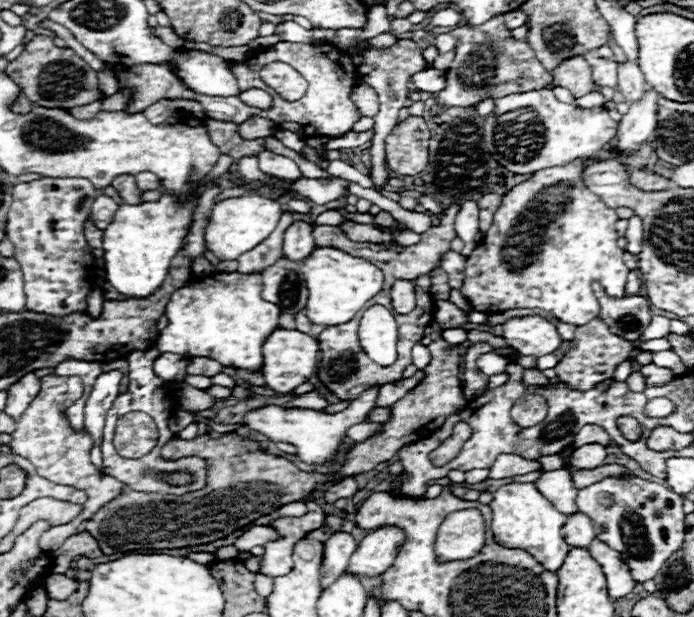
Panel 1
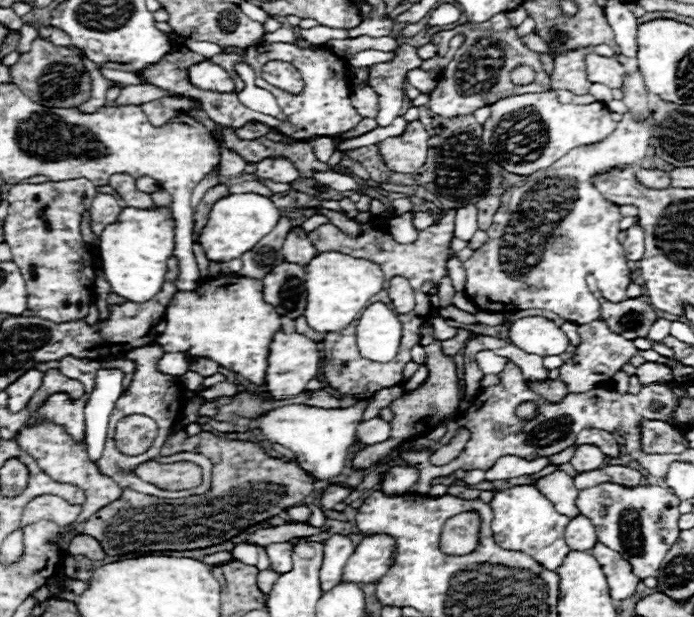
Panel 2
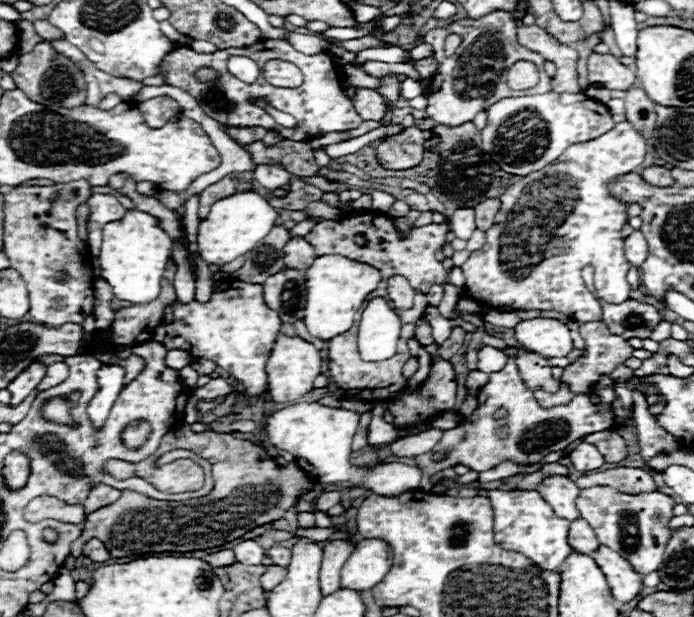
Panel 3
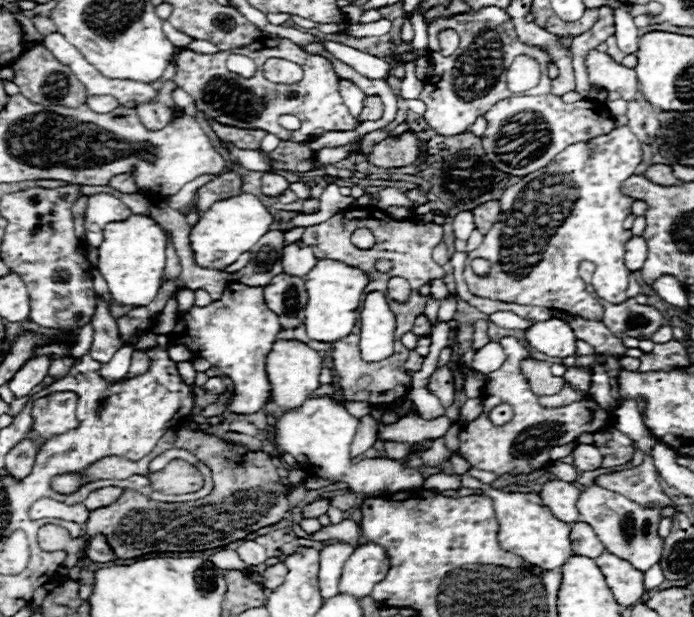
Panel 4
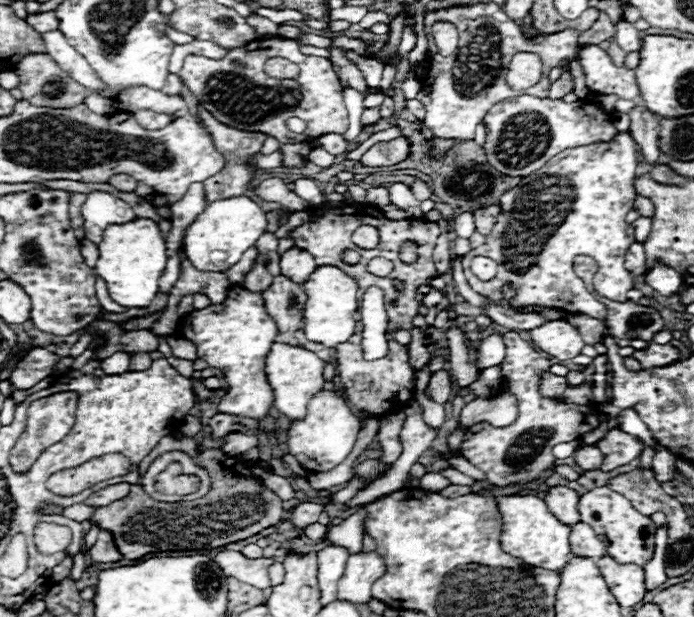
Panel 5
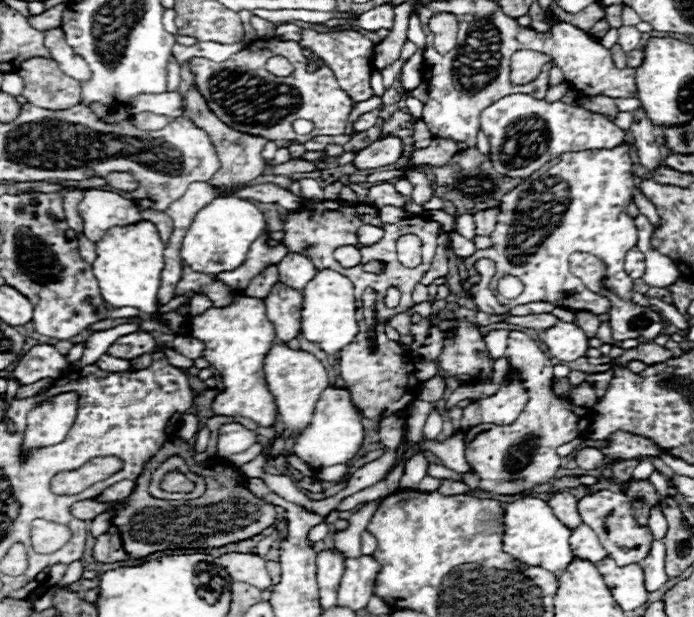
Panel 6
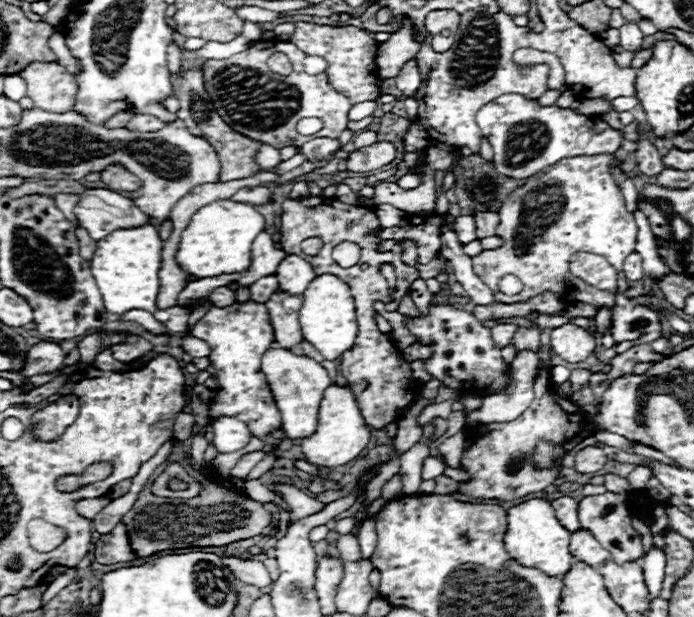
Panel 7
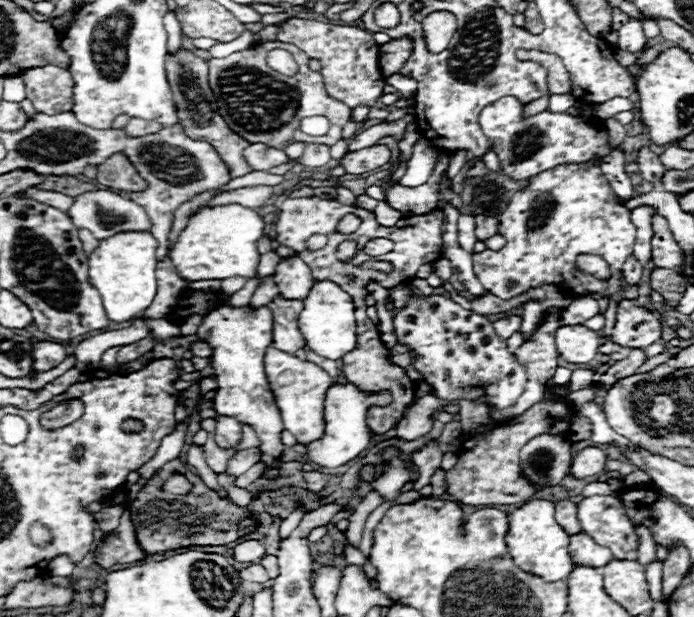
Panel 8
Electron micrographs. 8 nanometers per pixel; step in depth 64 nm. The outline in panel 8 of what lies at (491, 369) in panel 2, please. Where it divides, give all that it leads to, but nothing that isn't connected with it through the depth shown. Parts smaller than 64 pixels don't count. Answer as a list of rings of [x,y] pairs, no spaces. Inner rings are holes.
[[[512,314],[512,316],[504,318],[504,320],[496,320],[496,322],[494,322],[494,330],[496,330],[502,338],[510,338],[512,332],[520,330],[520,324],[522,324],[522,318]]]

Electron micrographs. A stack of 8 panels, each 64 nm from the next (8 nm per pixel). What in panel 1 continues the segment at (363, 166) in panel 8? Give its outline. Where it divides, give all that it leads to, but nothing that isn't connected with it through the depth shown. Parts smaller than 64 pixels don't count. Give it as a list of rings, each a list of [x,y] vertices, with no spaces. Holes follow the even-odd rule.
[[[410,116],[386,138],[386,166],[402,176],[416,176],[428,164],[430,130],[424,118]]]

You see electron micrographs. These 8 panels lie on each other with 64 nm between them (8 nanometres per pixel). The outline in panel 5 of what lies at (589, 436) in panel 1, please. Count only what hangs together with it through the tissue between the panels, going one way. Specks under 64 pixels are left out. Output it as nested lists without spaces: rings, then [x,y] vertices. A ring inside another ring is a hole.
[[[612,430],[602,440],[598,440],[596,446],[604,454],[604,462],[600,466],[602,472],[610,472],[616,466],[628,464],[630,460],[640,456],[640,452],[644,448],[644,444],[638,438],[622,432],[622,430]]]

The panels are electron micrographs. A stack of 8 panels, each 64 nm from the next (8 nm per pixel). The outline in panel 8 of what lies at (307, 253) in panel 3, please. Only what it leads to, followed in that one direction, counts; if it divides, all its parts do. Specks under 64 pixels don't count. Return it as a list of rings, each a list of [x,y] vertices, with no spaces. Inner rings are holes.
[[[298,256],[282,260],[272,278],[280,290],[280,296],[286,300],[304,300],[314,284],[310,266]]]

